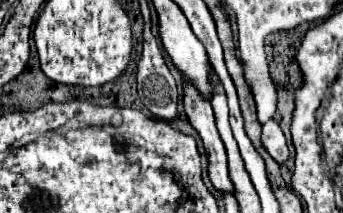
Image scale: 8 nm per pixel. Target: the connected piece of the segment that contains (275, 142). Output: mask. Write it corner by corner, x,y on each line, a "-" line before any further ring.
274,119
262,125
262,145
276,163
284,163
288,159
288,147
286,147
284,133

